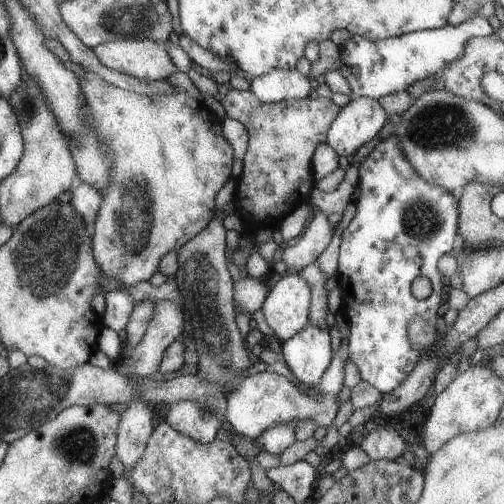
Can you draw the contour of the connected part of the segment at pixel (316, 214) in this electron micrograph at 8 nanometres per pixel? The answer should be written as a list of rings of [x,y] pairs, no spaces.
[[[314,209],[312,217],[298,243],[284,249],[283,261],[287,268],[300,272],[304,267],[314,263],[330,244],[333,228],[328,216],[323,211]]]

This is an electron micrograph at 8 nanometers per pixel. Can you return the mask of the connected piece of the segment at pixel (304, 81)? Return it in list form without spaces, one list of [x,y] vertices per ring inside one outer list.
[[[295,68],[274,69],[254,77],[249,90],[265,103],[277,103],[286,99],[305,99],[312,91],[310,81]]]

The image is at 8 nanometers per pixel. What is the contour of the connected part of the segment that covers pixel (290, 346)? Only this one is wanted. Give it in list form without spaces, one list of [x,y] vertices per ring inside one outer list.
[[[308,324],[298,334],[282,343],[282,354],[292,376],[299,380],[296,386],[309,391],[321,381],[335,351],[330,343],[329,329]]]

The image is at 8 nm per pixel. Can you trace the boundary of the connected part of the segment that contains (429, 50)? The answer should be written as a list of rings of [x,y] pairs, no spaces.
[[[475,16],[458,26],[448,24],[439,29],[425,28],[385,39],[370,40],[351,34],[345,45],[339,47],[342,60],[340,72],[348,81],[356,98],[379,100],[380,97],[406,91],[415,83],[444,70],[463,55],[464,47],[472,37],[484,38],[494,33],[486,17]]]

